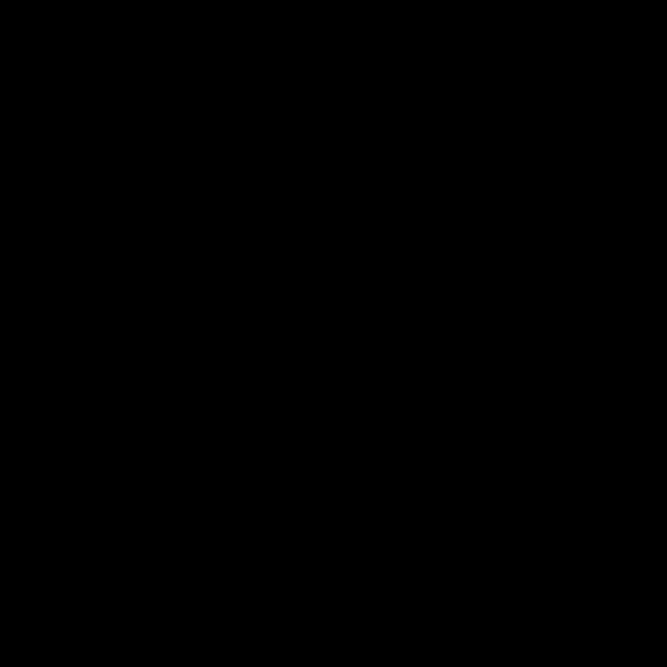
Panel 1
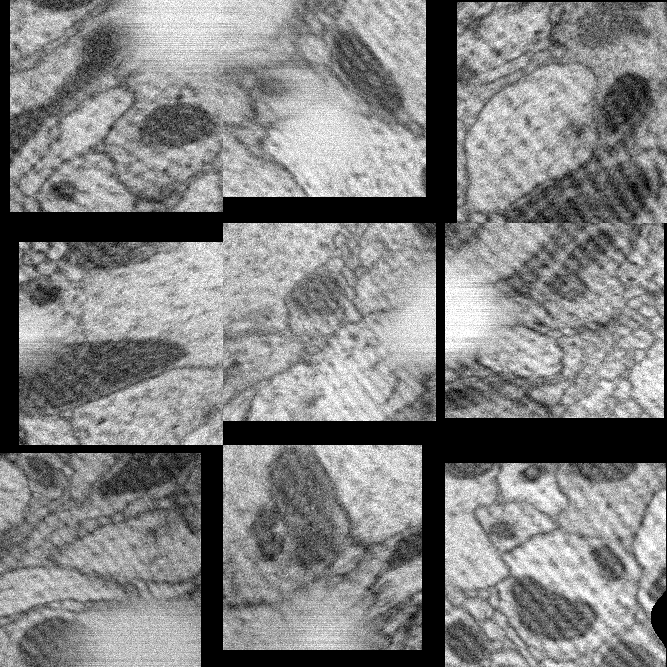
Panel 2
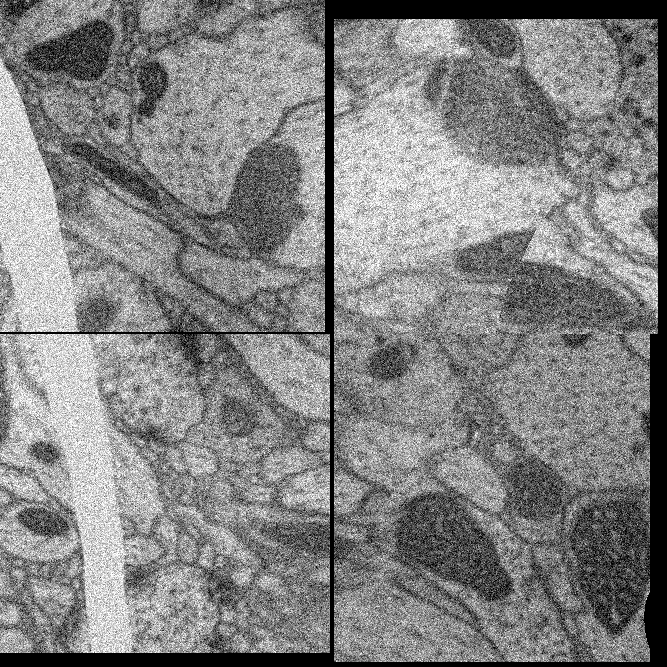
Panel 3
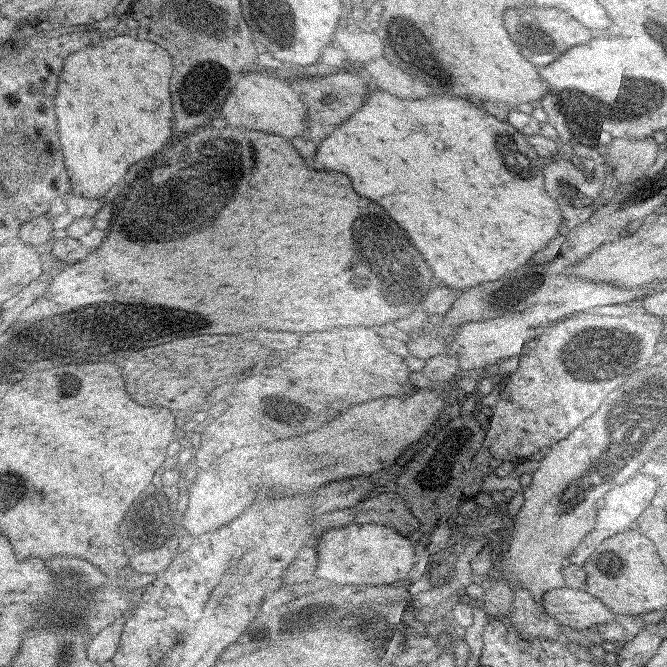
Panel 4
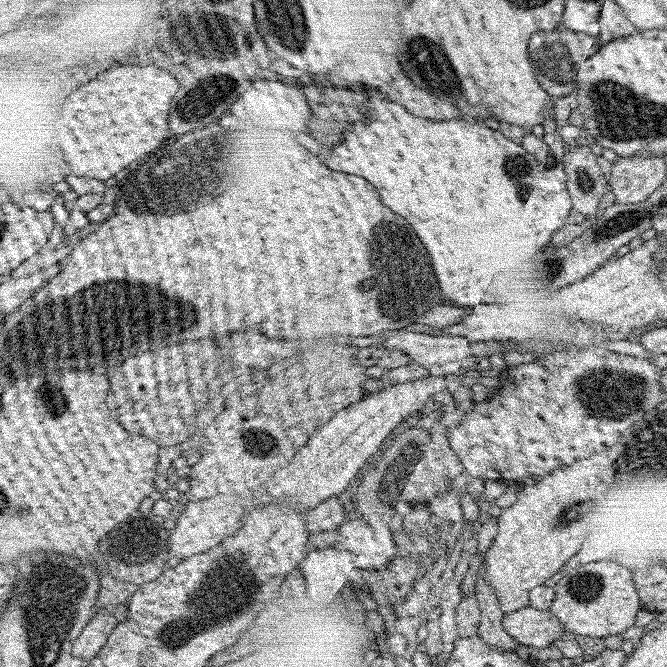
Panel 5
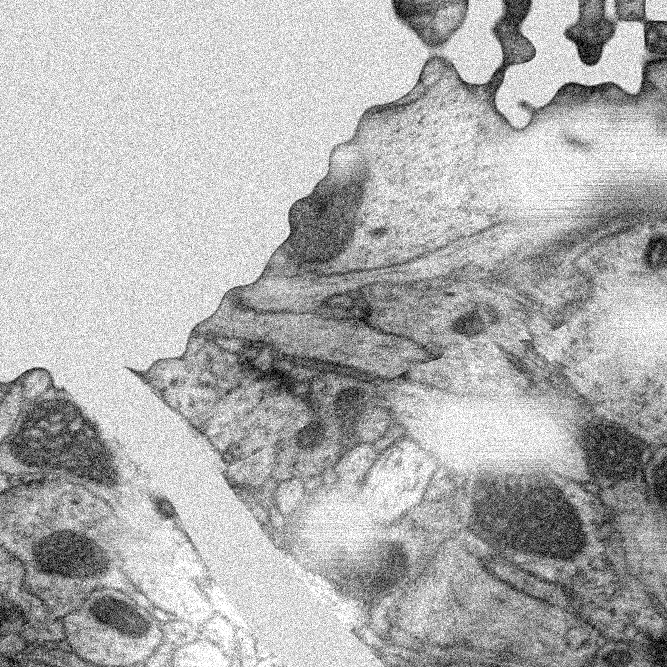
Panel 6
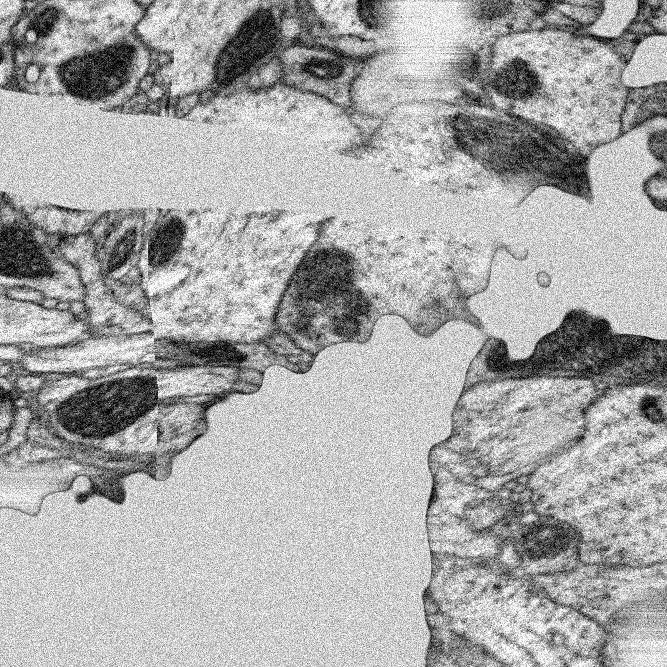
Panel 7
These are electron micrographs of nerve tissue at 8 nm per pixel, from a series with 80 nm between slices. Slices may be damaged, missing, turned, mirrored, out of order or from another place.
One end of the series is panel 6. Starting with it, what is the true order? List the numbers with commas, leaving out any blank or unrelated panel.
6, 3, 5, 4, 2, 7

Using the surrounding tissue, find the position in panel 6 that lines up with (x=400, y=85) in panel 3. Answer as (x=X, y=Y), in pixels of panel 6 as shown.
(x=445, y=78)

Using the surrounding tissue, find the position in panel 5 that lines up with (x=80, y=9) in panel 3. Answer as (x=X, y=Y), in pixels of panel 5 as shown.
(x=635, y=69)

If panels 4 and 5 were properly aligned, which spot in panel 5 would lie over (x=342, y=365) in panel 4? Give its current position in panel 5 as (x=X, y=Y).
(x=310, y=383)

